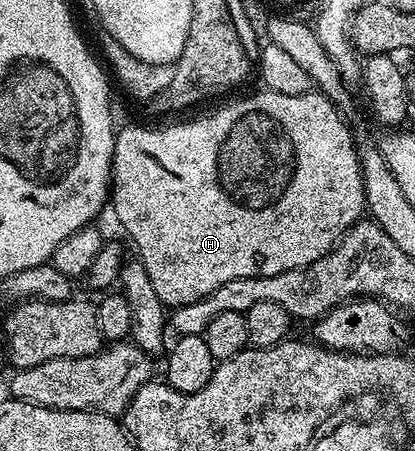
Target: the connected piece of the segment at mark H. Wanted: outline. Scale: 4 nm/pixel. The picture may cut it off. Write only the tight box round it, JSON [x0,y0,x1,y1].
[109,90,367,310]

